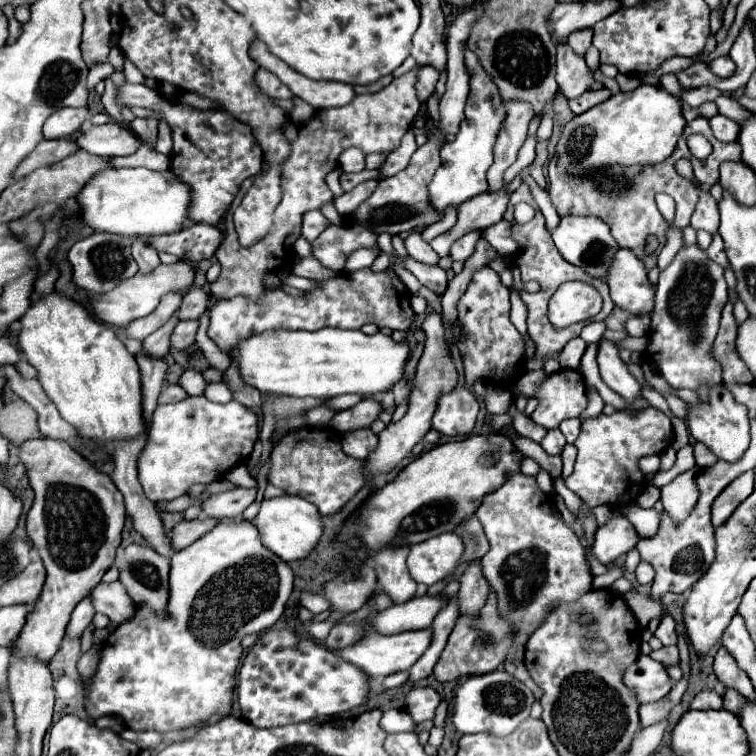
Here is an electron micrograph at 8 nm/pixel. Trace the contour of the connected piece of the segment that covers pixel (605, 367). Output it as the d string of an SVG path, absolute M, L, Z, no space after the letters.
M600 339L598 341L598 365L600 365L600 375L604 383L622 395L628 403L634 401L642 391L640 383L630 375L626 363L618 355L618 347L614 341Z

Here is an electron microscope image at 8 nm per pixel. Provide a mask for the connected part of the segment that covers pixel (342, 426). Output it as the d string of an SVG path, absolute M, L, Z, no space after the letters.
M362 399L358 405L354 405L354 407L346 409L346 411L336 413L332 417L330 425L338 433L370 427L376 421L376 417L378 417L380 411L382 411L382 407L380 407L378 401L374 401L374 399Z

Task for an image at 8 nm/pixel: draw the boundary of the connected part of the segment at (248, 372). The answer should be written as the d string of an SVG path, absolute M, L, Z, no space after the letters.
M324 327L318 331L266 331L252 335L238 347L242 379L264 391L292 397L336 397L356 393L372 397L392 389L402 377L410 359L410 347L396 343L390 335L366 335L360 329Z

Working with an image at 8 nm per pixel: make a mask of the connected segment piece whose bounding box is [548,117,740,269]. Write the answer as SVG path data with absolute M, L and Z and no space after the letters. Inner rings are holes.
M698 117L692 123L686 125L674 153L662 161L660 165L652 165L652 167L606 167L600 171L594 171L592 175L586 175L580 181L572 181L572 177L566 177L564 173L560 173L560 169L556 167L556 159L550 161L548 165L548 177L550 177L550 187L548 187L548 195L552 205L556 207L558 215L596 215L600 217L612 231L612 237L618 241L620 247L628 247L636 253L636 257L640 257L640 261L646 263L648 269L652 269L656 265L656 257L658 251L652 255L644 253L644 245L646 245L646 237L648 235L656 235L656 239L660 241L660 247L666 243L666 229L668 223L664 221L664 217L660 215L654 195L656 193L668 193L670 197L674 197L676 201L676 219L674 225L684 229L690 223L690 215L694 213L694 207L698 203L698 189L694 185L700 183L706 191L710 191L710 187L718 181L718 167L722 161L738 161L740 159L740 145L736 143L722 143L716 141L716 137L712 135L712 129L708 125L708 119ZM692 133L702 133L714 147L714 151L710 153L710 157L706 161L698 161L696 157L690 155L690 149L686 145L686 137ZM678 159L690 159L692 167L694 167L694 179L684 179L674 171L674 163Z

